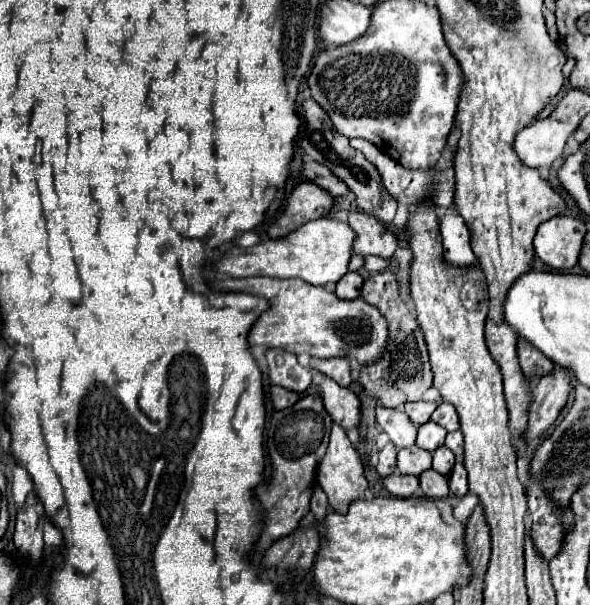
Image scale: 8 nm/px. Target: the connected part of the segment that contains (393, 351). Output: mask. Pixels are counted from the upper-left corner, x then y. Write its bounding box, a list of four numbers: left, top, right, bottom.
[359,270,433,408]

